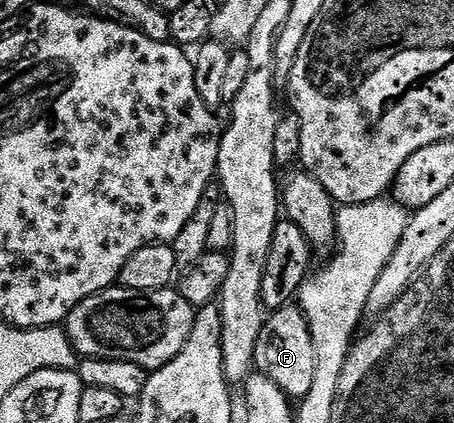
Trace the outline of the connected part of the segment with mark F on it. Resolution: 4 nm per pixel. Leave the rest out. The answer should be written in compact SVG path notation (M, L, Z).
M299 306L282 307L264 318L261 337L257 337L254 370L269 377L269 381L273 381L273 385L281 388L283 394L292 401L301 401L309 393L315 372L315 350L307 318Z

